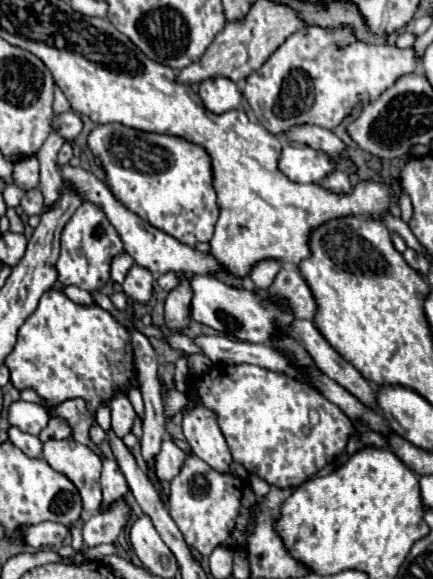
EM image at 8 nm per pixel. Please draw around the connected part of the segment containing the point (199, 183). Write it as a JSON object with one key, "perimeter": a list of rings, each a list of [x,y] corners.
{"perimeter":[[[103,124],[89,134],[89,148],[107,172],[111,192],[139,218],[187,246],[209,242],[219,218],[213,164],[205,148],[169,134],[151,134],[123,124]]]}

